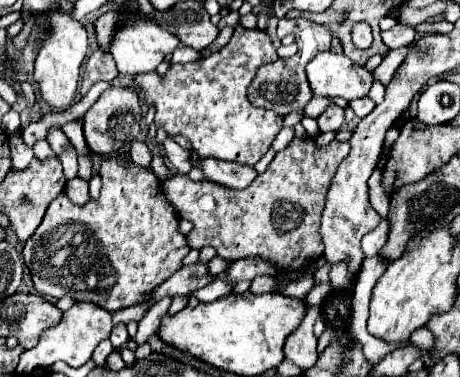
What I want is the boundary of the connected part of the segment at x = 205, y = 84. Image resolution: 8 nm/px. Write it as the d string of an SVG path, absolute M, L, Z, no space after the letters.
M236 27L230 43L222 47L220 51L212 53L210 57L204 57L194 63L184 63L184 65L170 65L168 73L162 77L156 71L144 73L134 77L134 87L144 95L144 101L148 107L156 109L156 127L164 125L164 131L168 133L170 139L174 137L184 137L190 141L192 149L204 159L204 157L216 157L222 161L234 161L240 165L250 165L254 167L262 155L270 149L274 137L282 129L282 117L258 109L250 103L246 103L246 89L250 87L250 81L256 77L256 71L262 65L268 65L270 61L276 61L278 53L272 47L272 41L266 33L256 31L256 29L246 29L246 27Z

